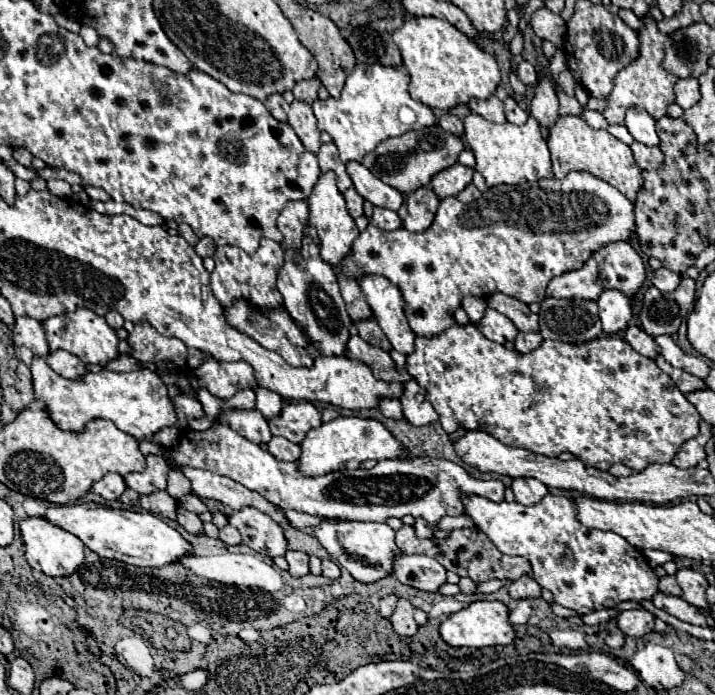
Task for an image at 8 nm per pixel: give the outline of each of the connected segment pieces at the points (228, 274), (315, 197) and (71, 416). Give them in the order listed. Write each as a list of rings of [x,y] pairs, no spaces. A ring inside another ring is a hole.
[[[261,240],[259,250],[249,256],[241,248],[235,246],[217,246],[217,252],[213,256],[215,268],[211,272],[211,290],[215,298],[221,302],[221,306],[229,306],[237,298],[247,298],[255,308],[275,308],[283,304],[283,298],[279,296],[279,290],[275,286],[277,270],[283,266],[283,246],[279,242]]]
[[[327,172],[327,174],[319,176],[319,182],[315,184],[313,194],[309,196],[307,202],[309,202],[309,208],[311,208],[311,224],[317,228],[317,234],[321,238],[321,244],[319,244],[321,256],[323,256],[325,262],[329,262],[337,270],[339,260],[349,254],[353,240],[359,236],[359,230],[357,230],[353,218],[347,212],[343,194],[335,186],[335,174],[333,172]]]
[[[35,356],[31,362],[31,374],[35,400],[43,404],[43,410],[61,430],[81,432],[89,420],[105,418],[111,420],[119,430],[141,440],[143,436],[153,436],[165,426],[175,426],[175,410],[171,398],[167,396],[167,386],[151,370],[143,368],[125,374],[109,370],[101,370],[97,374],[87,372],[79,380],[71,382],[53,372],[43,358]]]

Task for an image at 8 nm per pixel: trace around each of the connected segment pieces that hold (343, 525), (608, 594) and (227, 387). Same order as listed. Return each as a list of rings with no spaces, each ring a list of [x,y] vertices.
[[[321,522],[313,528],[313,536],[321,542],[321,546],[329,552],[337,566],[345,568],[355,580],[363,584],[371,584],[381,580],[383,576],[393,574],[395,558],[397,558],[397,544],[395,532],[387,524],[377,522]]]
[[[547,494],[535,506],[521,506],[517,502],[495,504],[481,496],[463,496],[463,504],[465,504],[465,512],[473,518],[477,528],[487,534],[487,538],[497,546],[499,552],[509,554],[509,556],[529,558],[533,566],[533,578],[553,594],[553,600],[557,604],[571,608],[577,614],[589,614],[595,610],[615,608],[619,602],[625,602],[625,600],[653,600],[657,592],[659,578],[655,576],[643,552],[639,552],[637,548],[627,544],[627,540],[623,540],[621,536],[613,532],[585,528],[575,518],[575,504],[565,496]]]
[[[215,358],[205,360],[189,378],[193,388],[205,388],[213,396],[227,400],[243,388],[257,388],[253,368],[247,362],[219,362]]]

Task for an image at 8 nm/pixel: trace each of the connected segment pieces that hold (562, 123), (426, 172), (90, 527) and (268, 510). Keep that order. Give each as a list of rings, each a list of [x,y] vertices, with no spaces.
[[[559,116],[555,126],[549,130],[549,152],[553,162],[555,178],[565,178],[571,170],[585,170],[593,176],[609,182],[619,192],[623,192],[631,202],[635,202],[639,190],[643,188],[643,170],[635,164],[633,152],[627,144],[611,136],[607,130],[595,130],[591,128],[583,118],[579,116]]]
[[[435,124],[431,128],[409,130],[403,136],[383,140],[373,152],[369,152],[363,158],[363,166],[367,166],[385,184],[397,188],[399,192],[409,194],[421,186],[427,186],[437,172],[457,164],[457,158],[463,148],[465,146],[457,136],[447,134],[445,130],[439,128],[439,124]]]
[[[79,502],[79,504],[69,504],[69,506],[51,506],[43,514],[43,518],[77,538],[99,554],[101,558],[113,558],[121,560],[125,564],[133,566],[167,566],[179,560],[181,556],[187,556],[191,552],[189,542],[181,538],[181,534],[159,520],[151,512],[131,512],[131,510],[113,510],[107,506],[99,506],[93,502]]]
[[[181,468],[181,472],[191,480],[193,492],[199,498],[211,498],[211,500],[223,502],[223,504],[231,506],[233,510],[253,506],[253,508],[259,508],[263,514],[271,516],[281,528],[289,526],[289,520],[285,518],[285,514],[279,506],[271,504],[267,498],[245,488],[243,484],[239,484],[227,476],[219,476],[209,470],[199,470],[199,468]]]

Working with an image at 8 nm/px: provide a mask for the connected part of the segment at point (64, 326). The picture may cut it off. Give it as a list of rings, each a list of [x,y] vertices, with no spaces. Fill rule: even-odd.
[[[79,308],[77,312],[65,312],[59,316],[51,316],[41,322],[47,332],[47,344],[51,350],[67,350],[75,354],[83,364],[107,364],[109,360],[117,358],[117,344],[119,338],[115,330],[105,322],[103,316],[97,316],[89,308]]]

